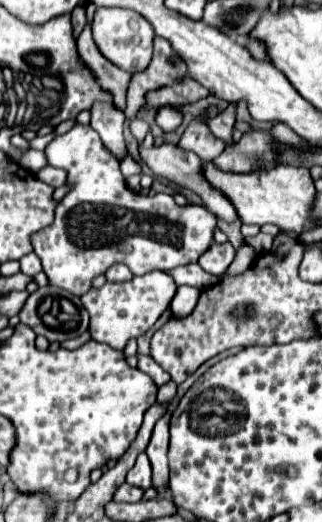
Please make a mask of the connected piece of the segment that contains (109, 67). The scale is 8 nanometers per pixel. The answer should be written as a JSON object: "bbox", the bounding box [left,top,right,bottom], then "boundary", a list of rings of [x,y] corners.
{"bbox":[78,25,130,111],"boundary":[[[86,25],[78,37],[78,53],[80,53],[82,61],[86,61],[90,71],[96,75],[96,79],[100,79],[100,87],[104,87],[106,91],[112,91],[112,105],[116,109],[124,111],[130,75],[126,75],[122,69],[118,69],[116,65],[106,61],[100,55],[98,47],[94,47],[94,41],[90,35],[92,35],[90,25]]]}

